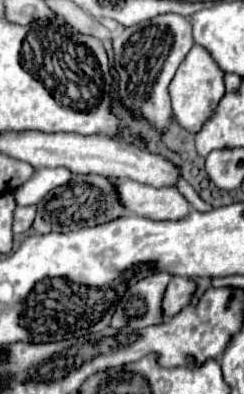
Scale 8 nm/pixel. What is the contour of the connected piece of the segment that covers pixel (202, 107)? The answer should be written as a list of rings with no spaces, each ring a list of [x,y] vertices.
[[[196,44],[186,56],[186,60],[180,64],[170,84],[170,98],[172,98],[172,110],[176,116],[176,122],[188,132],[196,134],[204,126],[204,120],[212,116],[212,112],[216,110],[216,104],[224,98],[224,94],[226,94],[224,72],[216,64],[216,60],[212,60],[212,54],[206,48],[200,48]]]

